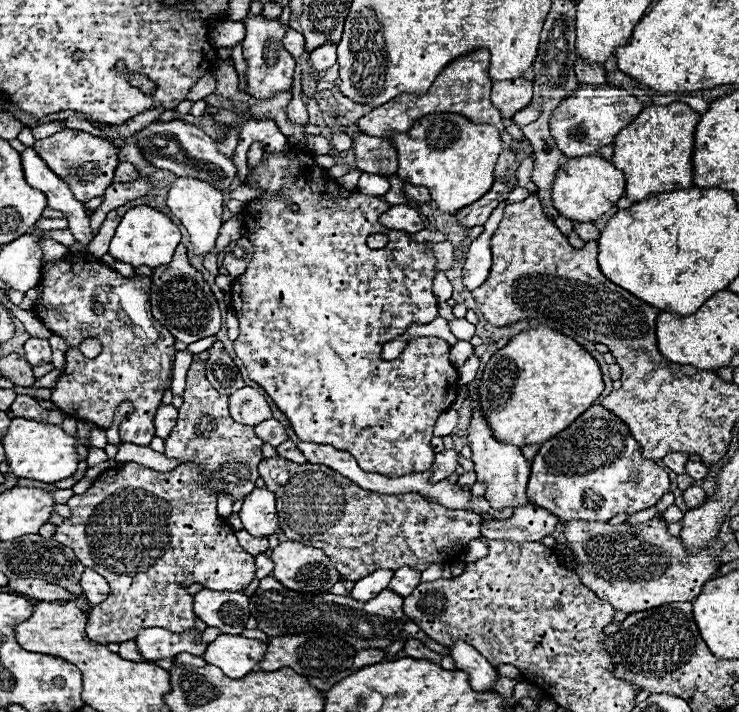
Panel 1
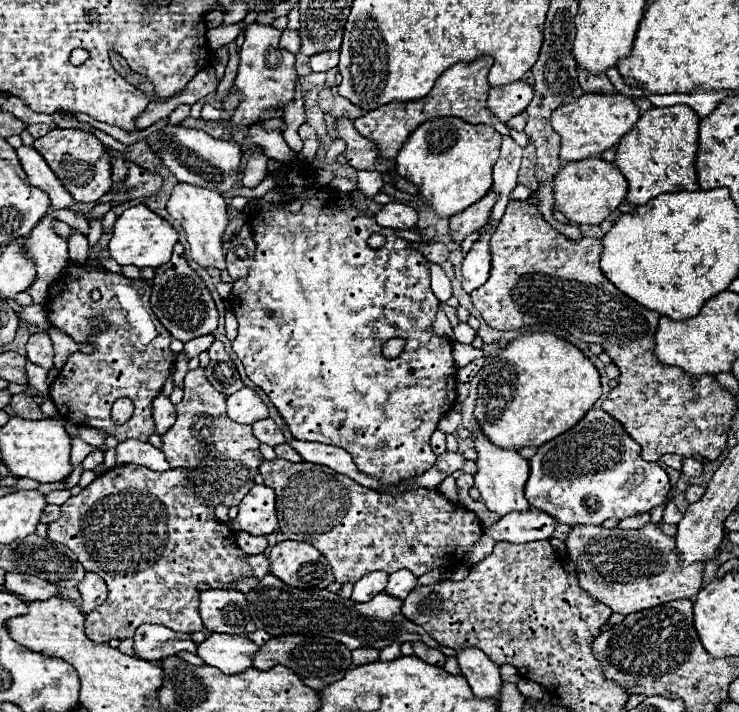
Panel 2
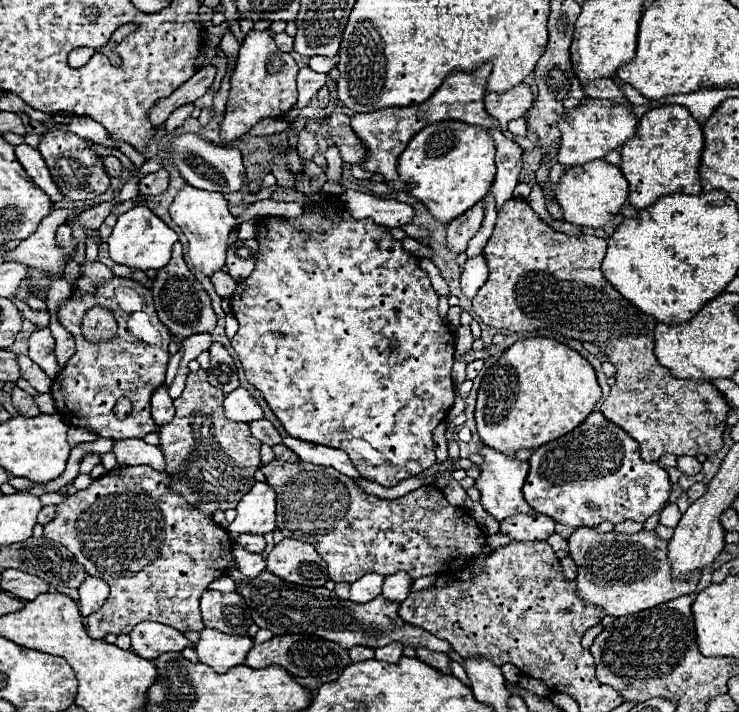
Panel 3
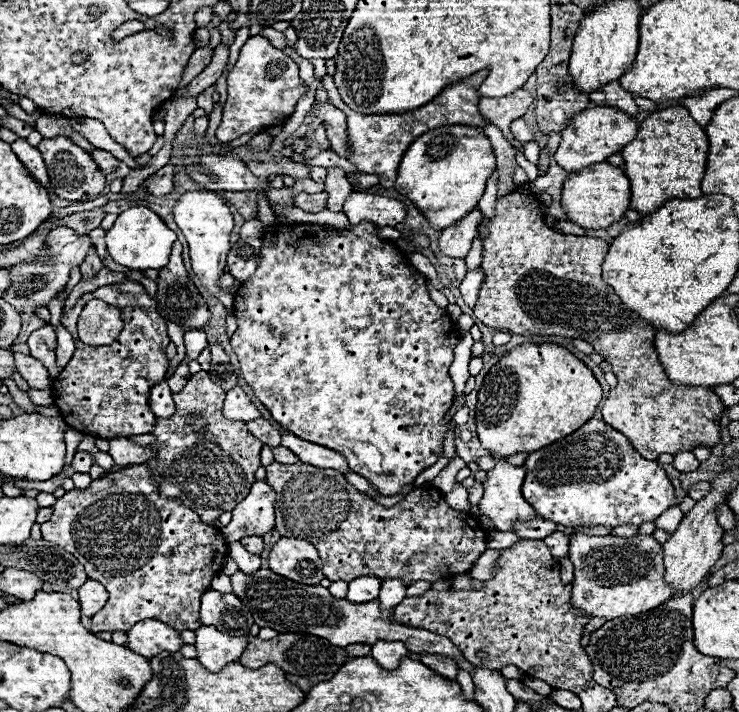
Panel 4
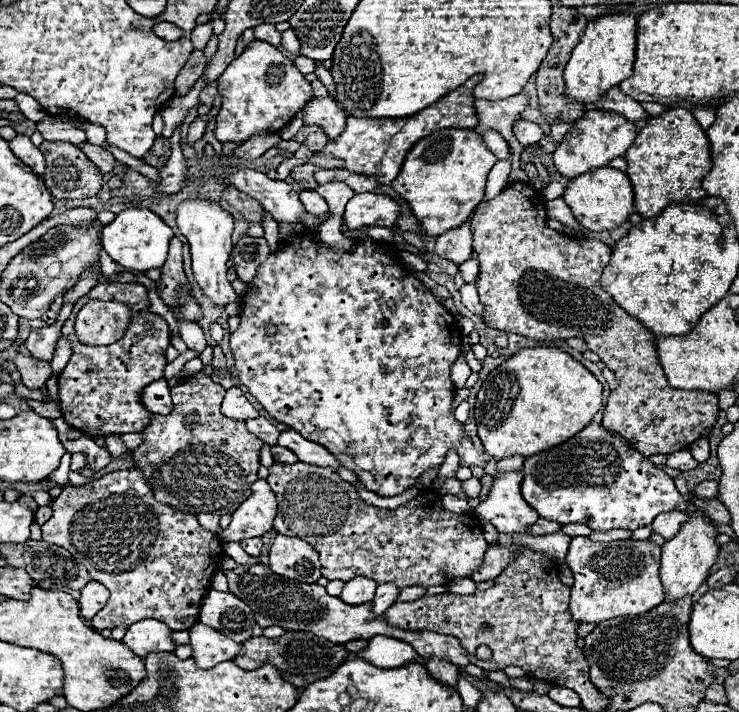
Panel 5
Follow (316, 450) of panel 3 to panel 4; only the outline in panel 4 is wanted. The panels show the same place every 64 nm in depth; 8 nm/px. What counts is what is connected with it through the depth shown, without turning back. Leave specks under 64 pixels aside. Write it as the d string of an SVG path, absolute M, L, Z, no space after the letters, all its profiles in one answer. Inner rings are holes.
M292 434L282 436L282 446L292 450L300 458L300 462L304 462L304 464L312 464L316 468L336 468L342 474L350 472L350 466L344 460L344 456L340 452L334 452L332 448L324 448L320 444L304 442Z

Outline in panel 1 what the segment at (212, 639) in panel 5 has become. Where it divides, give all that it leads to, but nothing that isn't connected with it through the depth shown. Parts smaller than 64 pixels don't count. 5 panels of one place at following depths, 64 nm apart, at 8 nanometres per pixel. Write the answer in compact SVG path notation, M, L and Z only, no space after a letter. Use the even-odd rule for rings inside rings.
M220 634L206 650L204 660L218 666L228 678L244 678L250 672L260 670L260 662L266 654L268 642L250 640L232 634Z

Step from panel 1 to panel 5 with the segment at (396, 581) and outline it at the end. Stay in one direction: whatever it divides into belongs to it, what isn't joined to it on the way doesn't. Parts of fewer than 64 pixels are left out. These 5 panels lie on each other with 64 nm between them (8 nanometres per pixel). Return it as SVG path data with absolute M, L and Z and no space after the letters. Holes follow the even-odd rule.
M386 582L386 584L380 584L378 590L376 590L376 596L374 596L374 612L376 614L384 614L392 604L396 604L400 596L400 588L392 582Z

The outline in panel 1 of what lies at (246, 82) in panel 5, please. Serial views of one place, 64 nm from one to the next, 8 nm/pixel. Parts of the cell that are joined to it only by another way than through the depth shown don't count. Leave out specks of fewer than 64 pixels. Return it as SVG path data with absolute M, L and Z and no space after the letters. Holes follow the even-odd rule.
M248 14L244 20L246 26L246 38L244 38L244 60L248 64L246 80L248 80L248 94L258 100L268 100L276 92L288 92L292 86L294 76L294 58L284 50L280 40L284 38L284 32L288 30L278 18L264 18L262 14L254 16Z

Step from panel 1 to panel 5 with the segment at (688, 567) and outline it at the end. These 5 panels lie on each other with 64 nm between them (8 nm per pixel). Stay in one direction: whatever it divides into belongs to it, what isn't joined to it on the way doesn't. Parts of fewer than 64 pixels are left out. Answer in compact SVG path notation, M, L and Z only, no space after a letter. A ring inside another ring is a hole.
M574 536L566 562L574 574L570 612L578 622L600 624L618 616L644 614L666 600L660 582L660 546L650 540L596 542L586 536Z

